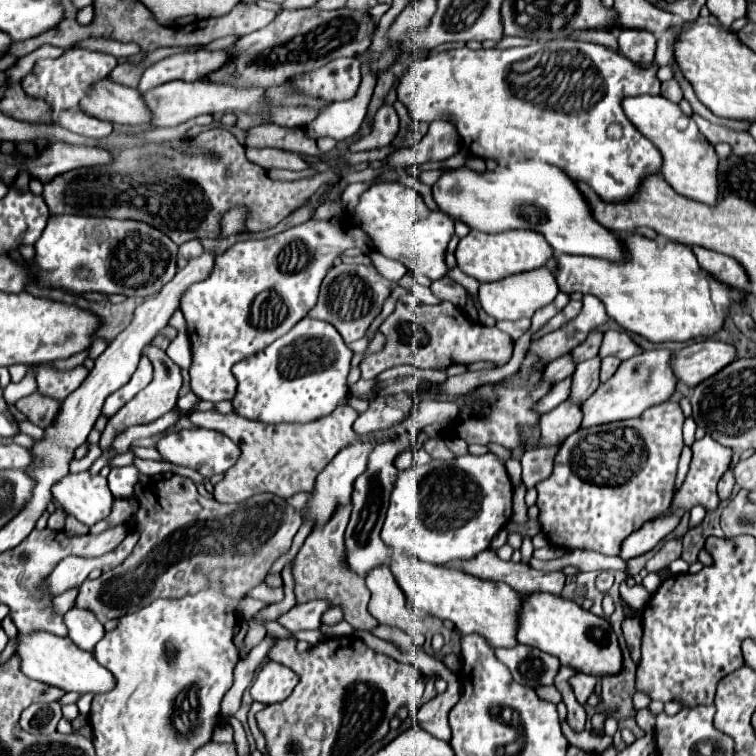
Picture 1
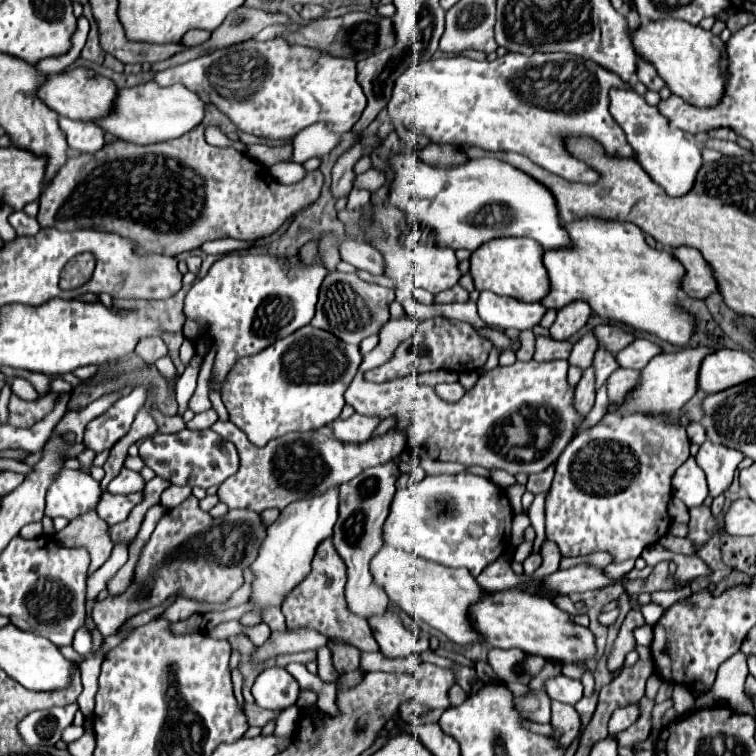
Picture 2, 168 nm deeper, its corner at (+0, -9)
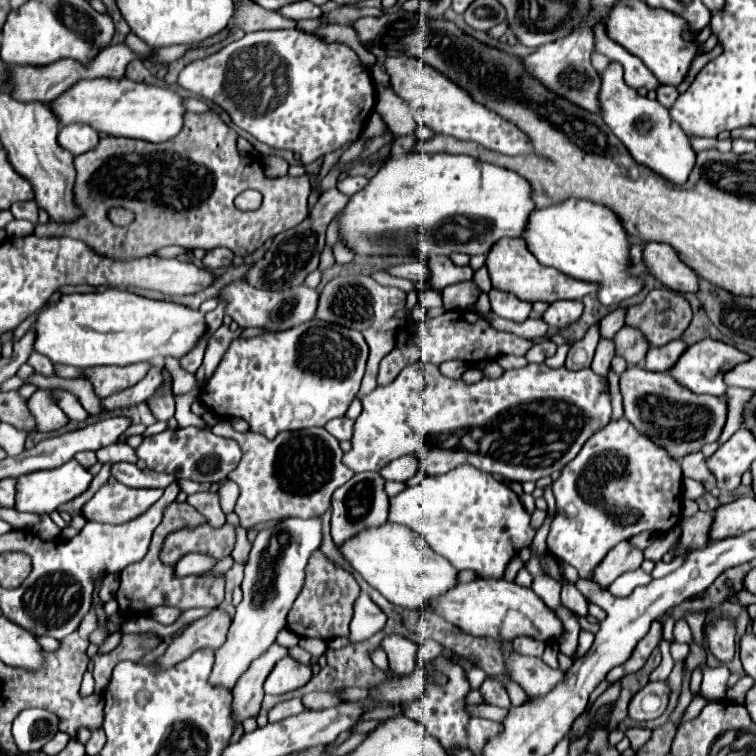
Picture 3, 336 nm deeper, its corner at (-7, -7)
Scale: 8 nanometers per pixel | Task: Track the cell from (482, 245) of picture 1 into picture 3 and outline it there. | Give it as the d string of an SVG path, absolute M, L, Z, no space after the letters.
M500 238L500 242L496 242L496 246L492 246L486 254L486 268L492 278L492 288L512 292L526 302L542 300L552 304L556 300L582 300L586 294L592 294L592 286L588 286L588 282L576 282L556 268L542 266L522 238Z

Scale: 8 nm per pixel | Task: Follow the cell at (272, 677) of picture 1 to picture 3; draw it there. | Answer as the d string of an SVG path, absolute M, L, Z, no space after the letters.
M286 656L280 662L276 662L274 670L268 674L268 678L264 682L264 690L266 690L266 694L280 696L280 694L306 686L310 682L310 678L312 678L310 666L304 666L304 664L296 662L294 658Z

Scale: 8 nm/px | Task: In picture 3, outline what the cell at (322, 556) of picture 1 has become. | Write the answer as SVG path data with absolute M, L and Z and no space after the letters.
M316 550L312 558L308 560L306 570L306 582L304 590L300 592L300 598L296 598L290 614L288 614L288 630L292 630L298 636L312 636L322 640L332 640L338 636L350 634L350 618L352 618L352 606L354 600L360 594L360 586L356 584L354 576L334 564L322 550Z

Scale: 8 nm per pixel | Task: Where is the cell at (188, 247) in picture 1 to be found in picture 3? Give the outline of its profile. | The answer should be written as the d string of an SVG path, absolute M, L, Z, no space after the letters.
M214 248L214 250L208 250L206 252L206 256L202 258L202 264L208 270L216 270L216 268L230 266L232 258L234 258L234 254L228 248Z

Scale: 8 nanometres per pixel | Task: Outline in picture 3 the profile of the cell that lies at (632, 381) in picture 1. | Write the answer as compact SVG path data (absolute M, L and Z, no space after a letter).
M706 338L706 340L702 340L702 342L696 342L694 346L686 348L684 354L678 358L678 362L676 362L670 370L666 370L666 372L668 372L676 382L680 382L684 388L688 388L688 390L694 392L694 394L724 396L724 392L726 392L726 386L724 386L724 380L722 380L724 370L728 370L728 368L732 368L732 366L736 366L736 364L748 360L748 358L750 358L748 354L736 350L734 346L728 346L728 344L724 344L724 342Z

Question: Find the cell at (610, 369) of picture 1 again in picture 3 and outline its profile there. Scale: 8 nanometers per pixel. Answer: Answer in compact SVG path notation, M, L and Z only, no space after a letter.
M628 366L620 374L620 392L624 398L624 418L658 446L672 452L674 458L700 450L704 444L718 440L726 422L726 398L696 396L672 382L666 372L650 372L640 366Z

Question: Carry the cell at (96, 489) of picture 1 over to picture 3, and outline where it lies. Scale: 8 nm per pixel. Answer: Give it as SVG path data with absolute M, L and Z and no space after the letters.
M70 460L70 462L66 462L54 470L40 470L40 472L24 474L18 478L18 486L16 486L16 508L20 512L52 514L62 504L66 504L66 502L74 500L76 496L80 496L82 492L86 492L92 478L94 476L86 468L82 468L76 460Z

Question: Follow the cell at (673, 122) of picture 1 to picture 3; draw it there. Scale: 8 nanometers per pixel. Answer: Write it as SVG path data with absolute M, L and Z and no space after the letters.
M612 62L602 72L602 88L600 88L600 108L602 120L612 128L612 132L622 140L622 144L630 150L632 158L638 164L654 170L674 184L684 184L696 164L696 150L690 144L690 136L686 136L676 122L672 122L668 110L660 106L658 100L650 100L640 96L634 88L630 88L622 78L622 66Z

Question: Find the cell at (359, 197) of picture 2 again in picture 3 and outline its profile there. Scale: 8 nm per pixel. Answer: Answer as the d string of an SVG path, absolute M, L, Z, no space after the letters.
M336 240L336 244L334 244L334 258L336 258L336 262L340 262L340 264L348 264L352 258L354 258L354 252L346 246L346 242L344 240Z

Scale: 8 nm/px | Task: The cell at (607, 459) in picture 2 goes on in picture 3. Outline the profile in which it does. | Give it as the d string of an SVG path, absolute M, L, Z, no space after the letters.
M620 418L620 420L610 420L602 430L598 430L596 434L592 434L588 438L588 442L582 446L582 450L578 452L578 456L568 462L562 472L560 472L560 478L552 484L552 490L554 490L554 496L556 496L556 518L552 520L552 526L550 526L550 534L548 534L548 552L562 558L564 562L572 564L578 572L580 572L580 578L588 578L592 568L604 558L604 554L614 548L618 542L624 542L624 540L630 540L632 536L636 534L642 534L642 532L654 532L654 534L664 534L672 528L676 528L682 520L682 466L680 466L680 460L672 458L664 448L656 446L648 436L640 434L626 418Z

